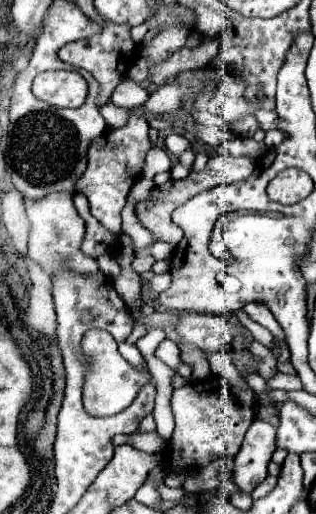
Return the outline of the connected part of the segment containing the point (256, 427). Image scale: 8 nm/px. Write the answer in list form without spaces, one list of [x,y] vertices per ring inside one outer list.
[[[254,419],[246,431],[242,449],[234,459],[234,483],[240,491],[250,493],[260,481],[266,479],[266,469],[276,449],[276,427]]]

